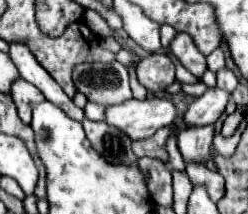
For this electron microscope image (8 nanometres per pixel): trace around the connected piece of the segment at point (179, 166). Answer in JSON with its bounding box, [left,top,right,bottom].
[167,133,185,171]

